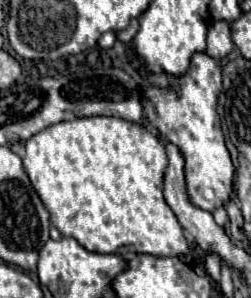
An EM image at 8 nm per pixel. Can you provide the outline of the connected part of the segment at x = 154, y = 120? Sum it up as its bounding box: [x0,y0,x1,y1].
[144,53,234,213]

